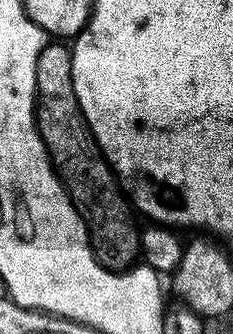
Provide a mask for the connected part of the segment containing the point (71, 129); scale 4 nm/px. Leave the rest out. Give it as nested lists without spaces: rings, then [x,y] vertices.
[[[66,43],[44,44],[37,58],[35,118],[39,133],[58,175],[66,178],[65,187],[71,197],[71,203],[81,214],[85,213],[85,223],[89,229],[97,259],[106,261],[107,248],[115,248],[116,258],[127,260],[131,252],[138,253],[141,248],[140,237],[136,234],[131,236],[135,232],[137,216],[115,173],[112,172],[110,164],[99,149],[91,127],[87,125],[87,119],[83,117],[83,111],[77,102],[77,94],[71,85],[71,67],[73,66],[71,48],[63,44]]]

